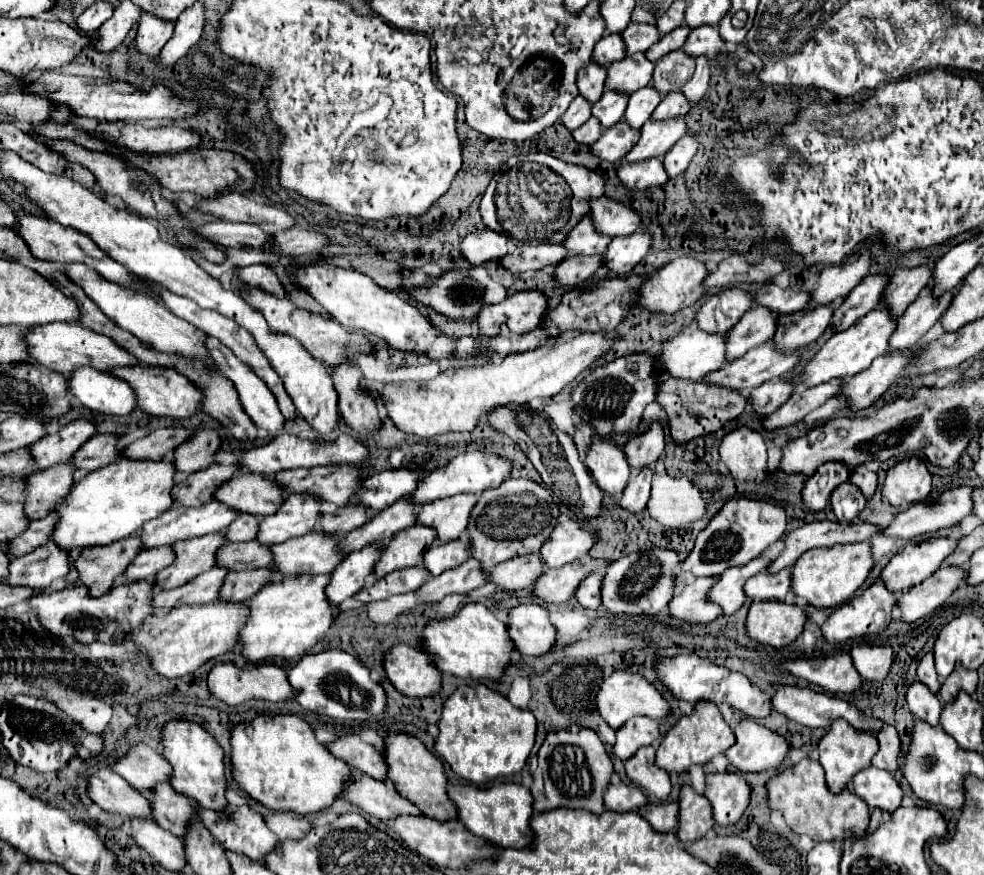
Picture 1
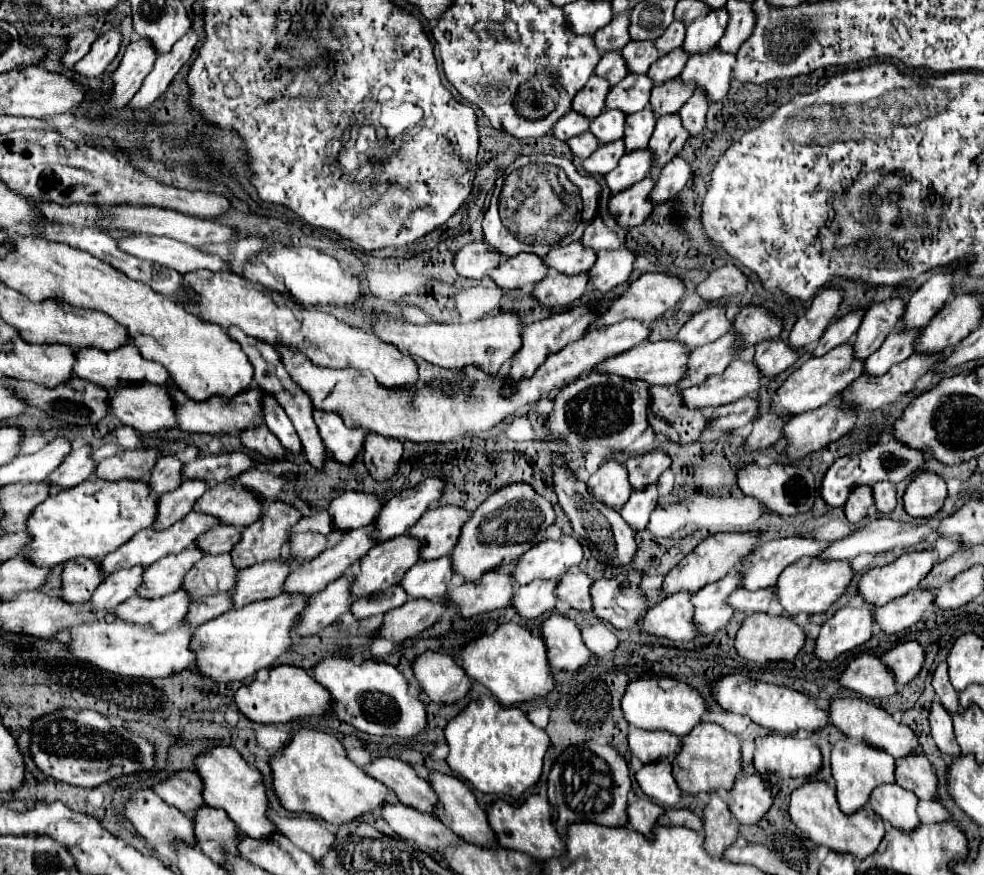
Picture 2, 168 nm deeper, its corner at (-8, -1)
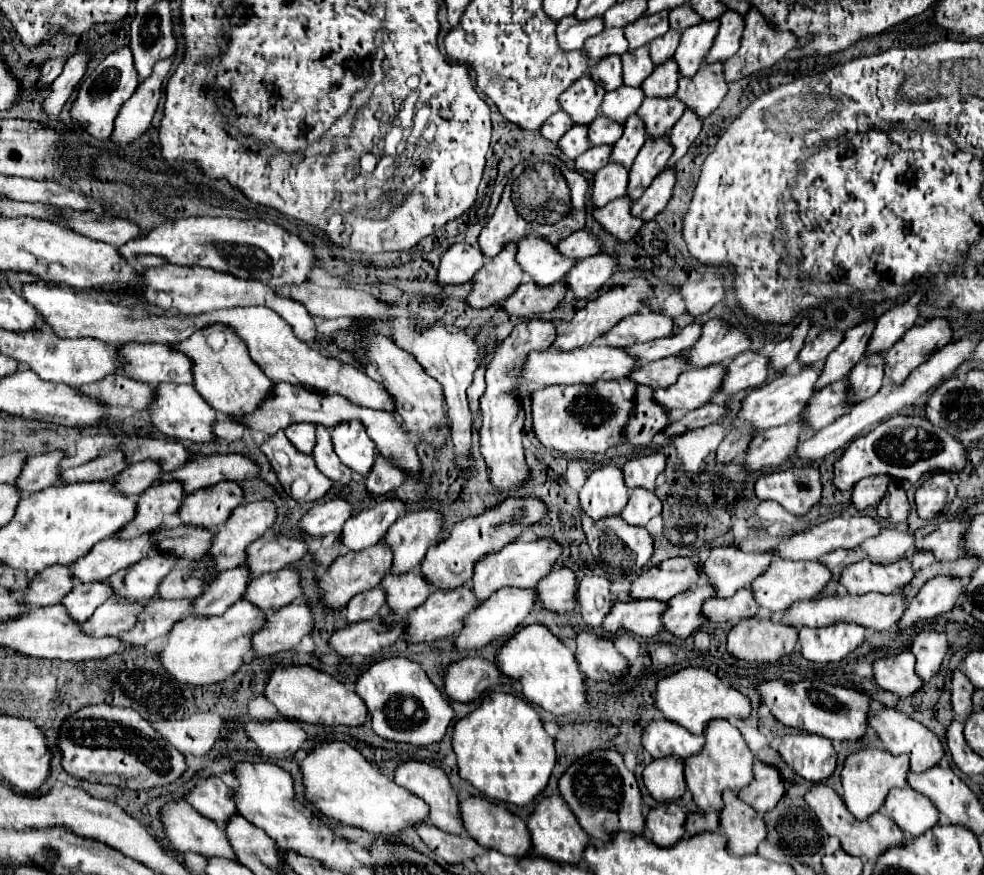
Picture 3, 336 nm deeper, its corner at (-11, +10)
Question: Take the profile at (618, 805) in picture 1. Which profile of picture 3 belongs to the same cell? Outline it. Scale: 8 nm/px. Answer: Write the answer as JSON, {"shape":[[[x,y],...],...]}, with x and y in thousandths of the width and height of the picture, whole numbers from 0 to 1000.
{"shape":[[[676,917],[666,926],[660,926],[655,946],[664,965],[672,969],[680,969],[688,965],[696,955],[696,937],[698,930],[686,917]]]}

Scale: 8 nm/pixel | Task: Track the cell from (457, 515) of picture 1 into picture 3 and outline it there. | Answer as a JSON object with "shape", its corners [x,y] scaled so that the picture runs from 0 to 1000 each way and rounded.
{"shape":[[[442,583],[414,585],[393,606],[389,619],[399,629],[397,656],[412,656],[426,649],[436,624],[448,613],[450,592]]]}

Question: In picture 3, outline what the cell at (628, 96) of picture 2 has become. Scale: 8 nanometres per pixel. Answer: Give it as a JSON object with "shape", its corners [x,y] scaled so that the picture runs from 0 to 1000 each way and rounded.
{"shape":[[[631,98],[629,103],[617,105],[611,119],[611,130],[617,133],[623,139],[635,142],[635,137],[647,128],[649,117],[653,117],[653,103],[651,101],[639,101]]]}

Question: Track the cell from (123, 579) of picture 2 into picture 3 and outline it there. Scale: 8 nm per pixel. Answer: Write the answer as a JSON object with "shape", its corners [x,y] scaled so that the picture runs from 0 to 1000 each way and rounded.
{"shape":[[[95,665],[95,667],[76,667],[74,674],[64,683],[64,693],[74,711],[84,713],[97,695],[101,695],[109,683],[113,683],[113,670],[107,665]]]}

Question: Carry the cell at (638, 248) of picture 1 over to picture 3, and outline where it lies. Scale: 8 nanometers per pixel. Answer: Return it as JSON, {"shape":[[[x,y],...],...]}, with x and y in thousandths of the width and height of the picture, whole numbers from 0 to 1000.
{"shape":[[[605,290],[601,295],[588,297],[578,311],[572,322],[576,325],[576,331],[582,334],[584,343],[597,343],[601,341],[625,311],[625,295],[617,290]]]}

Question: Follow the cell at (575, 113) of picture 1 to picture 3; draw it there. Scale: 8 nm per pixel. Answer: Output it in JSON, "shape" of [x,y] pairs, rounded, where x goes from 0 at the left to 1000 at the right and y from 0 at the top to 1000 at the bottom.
{"shape":[[[568,126],[568,128],[562,130],[560,135],[556,135],[556,139],[550,144],[550,153],[552,153],[552,158],[556,158],[558,162],[568,162],[570,155],[572,155],[580,144],[582,144],[580,135],[578,135],[572,126]]]}

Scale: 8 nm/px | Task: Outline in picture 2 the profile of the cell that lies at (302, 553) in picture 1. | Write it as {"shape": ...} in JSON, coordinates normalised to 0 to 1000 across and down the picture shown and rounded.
{"shape":[[[268,641],[268,646],[256,646],[256,650],[246,650],[242,655],[242,666],[236,673],[238,694],[246,694],[256,687],[280,682],[289,678],[289,659],[297,655],[299,646],[289,646],[289,641]]]}

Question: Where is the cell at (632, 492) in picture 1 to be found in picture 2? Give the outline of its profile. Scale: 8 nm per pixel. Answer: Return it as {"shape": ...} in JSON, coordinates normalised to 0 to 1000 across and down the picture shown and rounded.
{"shape":[[[663,552],[659,554],[659,559],[642,561],[640,573],[636,573],[636,577],[630,582],[630,589],[640,602],[654,605],[659,600],[659,591],[667,579],[667,575],[669,575],[669,561],[667,554]]]}

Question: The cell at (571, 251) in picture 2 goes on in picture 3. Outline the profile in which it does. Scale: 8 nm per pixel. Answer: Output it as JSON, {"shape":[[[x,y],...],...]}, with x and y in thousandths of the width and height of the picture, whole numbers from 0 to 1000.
{"shape":[[[540,267],[525,277],[523,297],[546,327],[560,327],[570,322],[584,304],[584,297],[570,293],[562,279]]]}

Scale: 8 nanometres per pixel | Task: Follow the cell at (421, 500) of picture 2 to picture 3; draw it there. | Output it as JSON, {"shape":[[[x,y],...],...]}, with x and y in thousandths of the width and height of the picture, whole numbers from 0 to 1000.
{"shape":[[[389,571],[381,581],[369,583],[363,590],[357,590],[347,606],[345,617],[353,629],[367,631],[387,619],[395,601],[412,585],[414,585],[414,578],[408,571]]]}

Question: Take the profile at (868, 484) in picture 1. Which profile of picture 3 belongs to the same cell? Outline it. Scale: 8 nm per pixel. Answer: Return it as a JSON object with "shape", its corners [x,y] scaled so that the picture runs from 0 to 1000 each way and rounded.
{"shape":[[[912,549],[905,551],[901,567],[891,578],[891,590],[897,592],[899,597],[905,597],[905,599],[914,599],[914,597],[922,594],[924,571],[922,571],[920,558],[916,555],[916,551],[912,551]]]}

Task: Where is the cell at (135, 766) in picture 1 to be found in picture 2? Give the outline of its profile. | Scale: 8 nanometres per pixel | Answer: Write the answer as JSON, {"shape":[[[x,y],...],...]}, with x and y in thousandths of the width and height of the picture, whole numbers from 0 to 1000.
{"shape":[[[179,881],[167,895],[159,895],[154,899],[154,904],[163,909],[163,913],[167,913],[171,920],[183,925],[189,931],[195,931],[199,922],[207,920],[203,902],[205,893],[195,881]]]}

